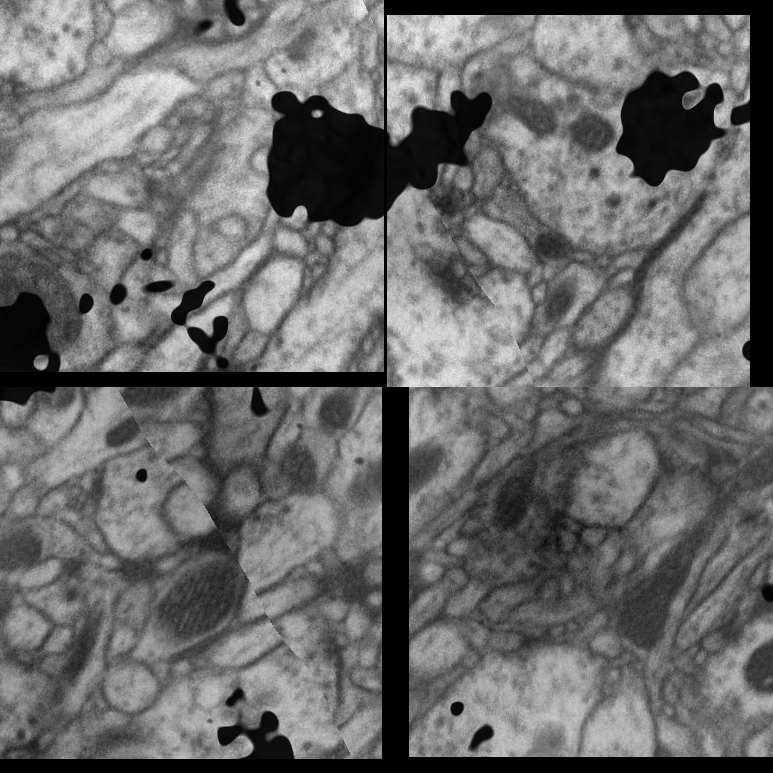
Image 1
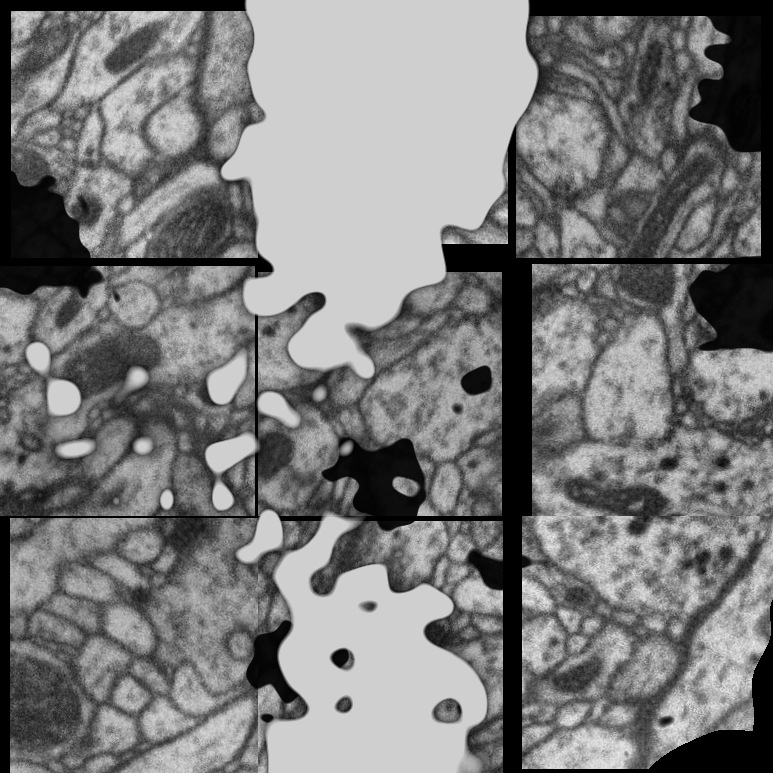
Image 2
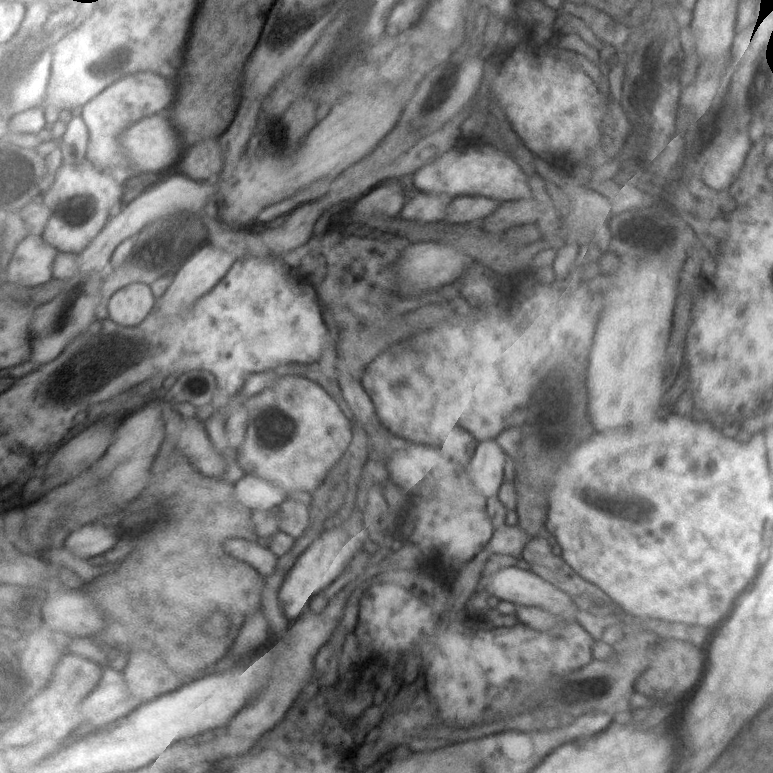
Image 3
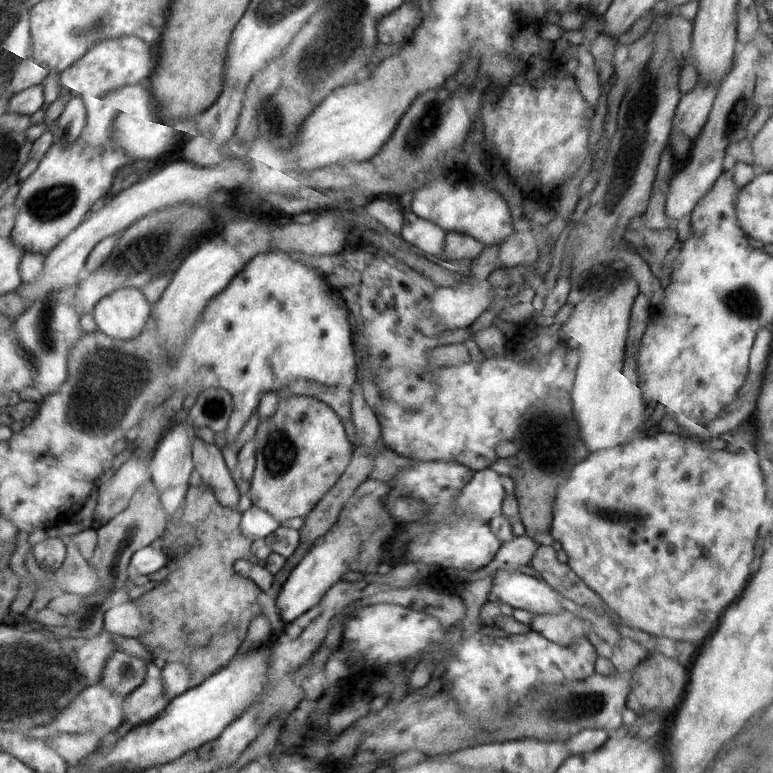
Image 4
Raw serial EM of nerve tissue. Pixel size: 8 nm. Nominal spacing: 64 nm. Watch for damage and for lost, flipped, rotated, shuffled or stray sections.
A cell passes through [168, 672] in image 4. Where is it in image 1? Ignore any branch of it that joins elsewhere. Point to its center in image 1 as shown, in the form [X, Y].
[181, 245]

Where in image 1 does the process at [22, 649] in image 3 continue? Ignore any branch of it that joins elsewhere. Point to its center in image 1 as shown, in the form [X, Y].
[113, 252]

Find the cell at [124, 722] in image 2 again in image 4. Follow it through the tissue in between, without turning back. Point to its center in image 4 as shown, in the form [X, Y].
[98, 710]

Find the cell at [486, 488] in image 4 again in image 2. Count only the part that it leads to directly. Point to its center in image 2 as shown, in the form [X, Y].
[447, 484]

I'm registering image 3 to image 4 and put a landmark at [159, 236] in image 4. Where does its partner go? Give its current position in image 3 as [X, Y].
[164, 241]

